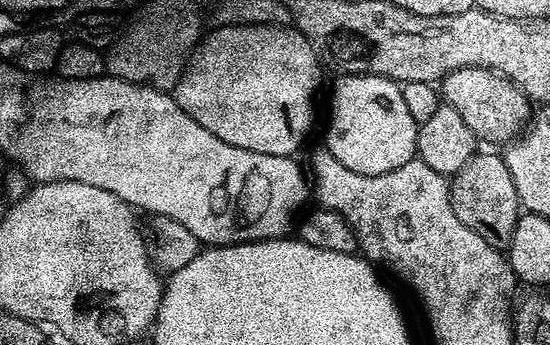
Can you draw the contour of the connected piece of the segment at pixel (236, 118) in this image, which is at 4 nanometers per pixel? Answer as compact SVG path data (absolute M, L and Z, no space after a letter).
M224 24L200 47L191 51L186 65L176 81L174 97L206 132L214 132L218 140L262 152L270 156L292 156L308 138L316 122L316 93L320 90L322 59L316 47L295 28L283 26L237 26Z

